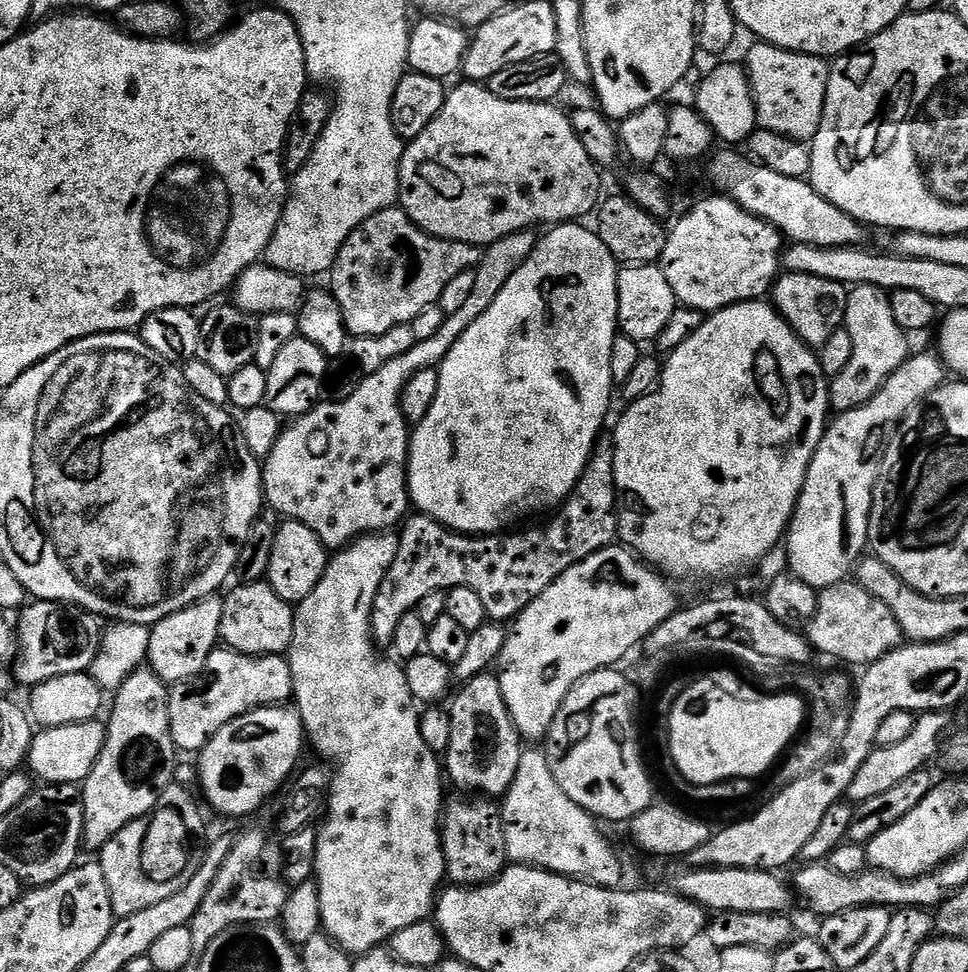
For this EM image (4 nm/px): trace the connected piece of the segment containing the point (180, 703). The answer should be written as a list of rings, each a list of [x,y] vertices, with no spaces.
[[[217,647],[206,666],[192,680],[169,691],[170,734],[181,753],[199,753],[234,718],[255,708],[284,706],[292,700],[292,675],[284,656],[244,656],[231,648]]]

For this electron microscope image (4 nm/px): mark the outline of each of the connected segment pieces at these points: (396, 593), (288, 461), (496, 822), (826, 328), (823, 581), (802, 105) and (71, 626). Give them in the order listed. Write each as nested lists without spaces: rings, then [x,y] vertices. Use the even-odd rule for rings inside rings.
[[[601,435],[596,441],[590,462],[578,478],[571,496],[551,513],[552,521],[545,528],[528,528],[517,536],[512,534],[493,534],[491,536],[470,536],[462,532],[454,532],[444,524],[423,514],[412,514],[403,521],[398,535],[398,555],[394,558],[394,566],[382,578],[382,586],[378,586],[378,594],[372,607],[372,639],[377,645],[391,645],[394,630],[407,612],[416,609],[418,602],[426,598],[426,594],[447,592],[449,588],[467,586],[482,598],[482,606],[486,606],[486,614],[492,622],[512,622],[519,616],[534,598],[538,598],[570,566],[578,566],[590,554],[598,554],[598,550],[613,547],[618,536],[618,497],[616,495],[616,475],[614,474],[614,454],[616,446],[613,437]]]
[[[532,230],[515,232],[501,240],[495,240],[493,244],[487,245],[483,249],[480,257],[480,263],[474,269],[474,291],[466,297],[466,303],[460,307],[454,314],[450,314],[446,318],[446,322],[442,326],[442,330],[438,330],[438,334],[432,335],[425,340],[417,340],[414,346],[410,346],[410,350],[406,350],[406,354],[402,354],[399,358],[393,358],[391,362],[386,362],[386,366],[382,366],[382,370],[367,373],[363,377],[364,381],[349,394],[345,400],[332,400],[329,404],[325,402],[317,403],[315,408],[311,408],[306,414],[295,417],[291,421],[292,424],[283,429],[278,438],[278,442],[274,442],[274,450],[270,450],[268,456],[263,457],[262,471],[264,474],[264,499],[267,507],[273,508],[280,515],[280,518],[297,520],[306,526],[310,526],[310,530],[314,530],[314,534],[318,534],[318,538],[329,550],[339,550],[351,544],[353,540],[357,540],[360,536],[367,536],[369,532],[386,532],[395,529],[409,515],[410,497],[408,494],[408,445],[410,443],[410,426],[404,420],[404,415],[400,409],[400,395],[402,390],[406,390],[406,382],[410,382],[410,378],[414,378],[414,374],[418,374],[418,370],[426,370],[427,368],[436,368],[446,358],[446,354],[450,354],[450,350],[454,346],[454,342],[458,342],[458,338],[462,338],[462,334],[470,327],[474,326],[474,322],[478,322],[478,318],[482,318],[482,314],[486,314],[486,310],[490,310],[490,306],[494,302],[494,298],[498,298],[498,294],[502,294],[502,286],[506,286],[506,282],[510,282],[510,278],[514,278],[514,274],[526,262],[526,258],[530,258],[532,251],[536,249],[538,243],[537,233]]]
[[[456,794],[442,809],[440,845],[444,851],[444,875],[453,885],[474,888],[496,879],[510,861],[501,805],[492,798],[469,798]]]
[[[784,272],[783,275],[775,281],[774,287],[770,292],[770,300],[774,305],[780,317],[783,318],[790,327],[800,335],[800,339],[813,350],[819,350],[826,346],[830,334],[834,330],[844,327],[844,315],[846,314],[846,302],[848,301],[849,289],[838,282],[830,282],[830,278],[816,278],[814,274],[794,274],[793,272]]]
[[[928,352],[921,356],[909,355],[870,402],[839,413],[825,428],[786,533],[791,575],[802,578],[817,590],[845,583],[853,575],[869,547],[872,491],[876,489],[888,443],[900,431],[906,414],[923,404],[935,388],[945,383],[944,372],[946,364],[939,355],[931,356]]]
[[[755,41],[746,54],[744,69],[752,88],[757,125],[784,137],[810,142],[821,125],[831,65],[825,57],[802,55],[764,41]]]
[[[36,600],[25,605],[19,616],[16,621],[18,649],[12,664],[13,681],[17,685],[33,688],[50,678],[91,669],[102,635],[101,623],[91,612],[75,605]]]

